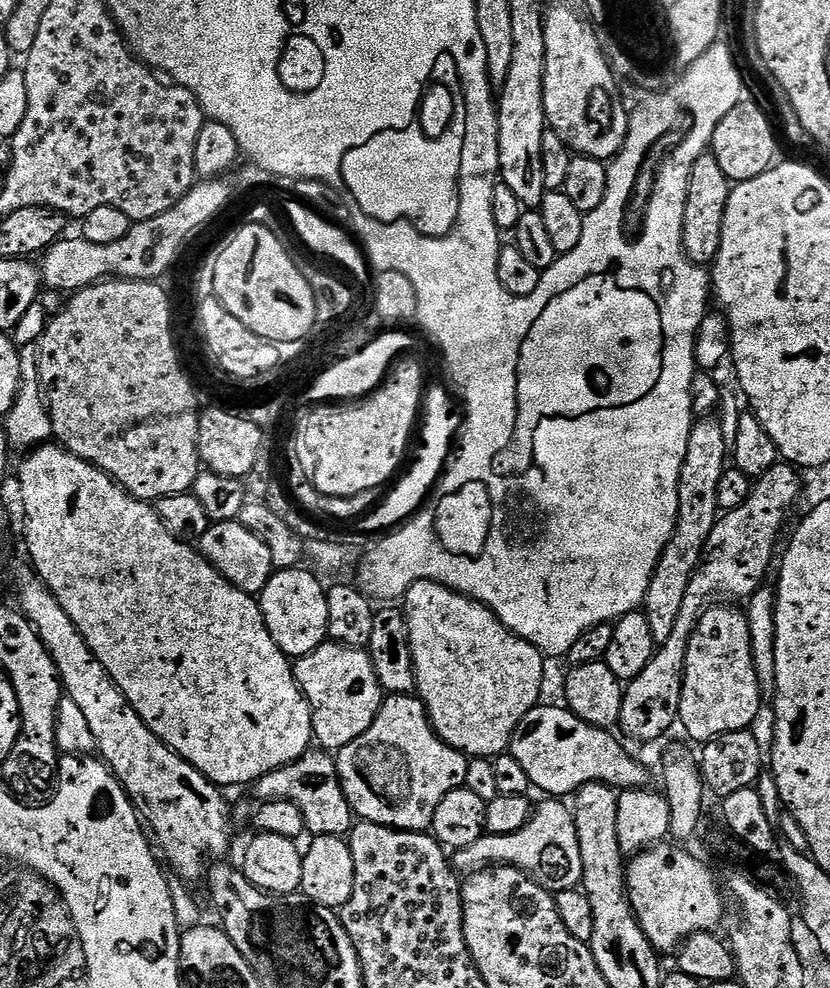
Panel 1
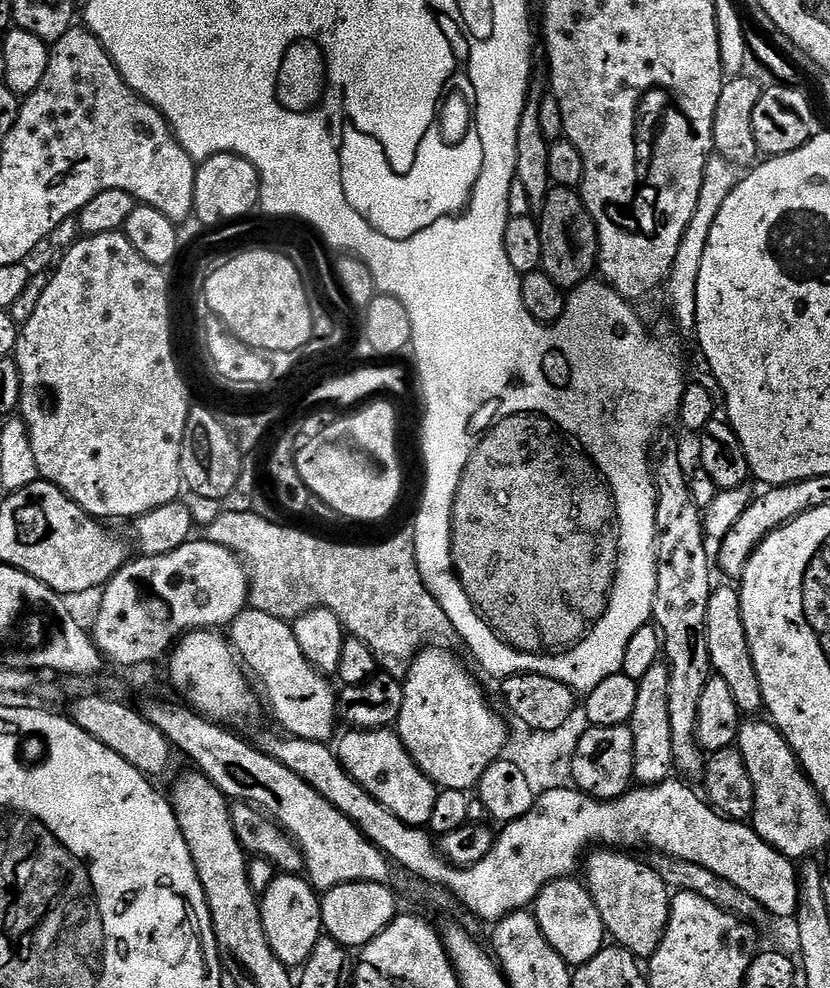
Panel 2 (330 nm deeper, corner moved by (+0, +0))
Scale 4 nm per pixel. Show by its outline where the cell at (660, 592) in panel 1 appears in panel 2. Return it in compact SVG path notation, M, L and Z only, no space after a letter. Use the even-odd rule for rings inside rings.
M657 662L644 671L636 685L634 710L630 727L632 730L632 779L637 785L660 784L673 775L672 731L668 714L667 663Z

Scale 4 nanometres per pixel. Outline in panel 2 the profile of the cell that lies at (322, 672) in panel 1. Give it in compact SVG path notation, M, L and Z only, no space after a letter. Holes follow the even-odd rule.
M254 607L240 612L238 618L230 625L230 643L233 652L242 661L243 667L249 673L260 679L264 692L268 695L268 704L272 707L272 716L285 728L289 737L298 740L331 741L332 731L338 725L338 713L336 711L337 693L327 684L325 677L313 668L311 662L302 654L298 642L292 637L292 625L289 621L279 620L270 614L260 612Z

